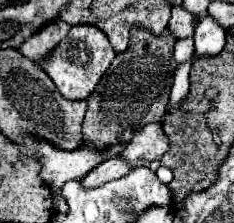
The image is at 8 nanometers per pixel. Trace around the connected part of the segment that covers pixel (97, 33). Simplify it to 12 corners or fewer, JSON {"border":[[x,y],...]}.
{"border":[[76,25],[42,65],[66,99],[86,99],[116,53]]}

